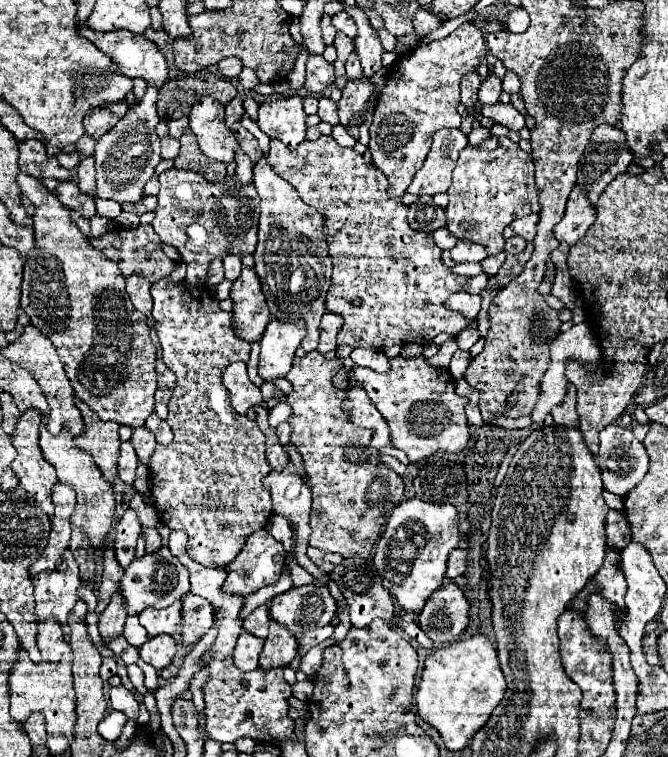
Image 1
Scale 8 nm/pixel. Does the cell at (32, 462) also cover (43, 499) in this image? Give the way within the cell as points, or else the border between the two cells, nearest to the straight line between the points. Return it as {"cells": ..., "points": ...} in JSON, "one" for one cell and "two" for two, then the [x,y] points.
{"cells":"one","points":[[37,481]]}

